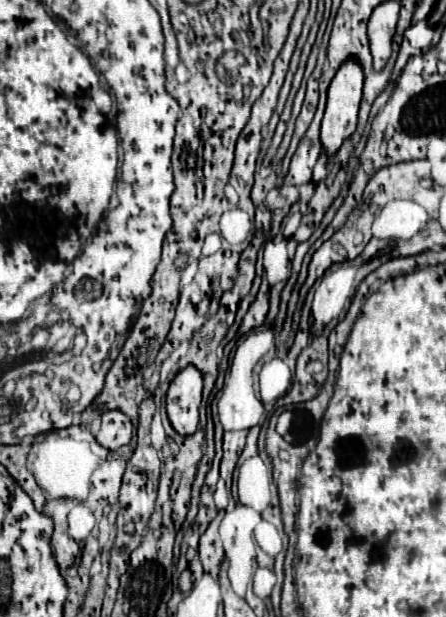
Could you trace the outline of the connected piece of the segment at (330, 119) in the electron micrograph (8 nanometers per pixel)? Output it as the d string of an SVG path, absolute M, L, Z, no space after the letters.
M349 59L335 73L335 77L329 85L329 93L327 93L327 107L325 107L325 115L321 121L321 145L323 145L323 153L327 157L333 157L339 151L339 147L343 145L343 141L353 135L355 125L357 125L361 91L363 91L363 71L361 71L359 63L355 63L355 59Z

